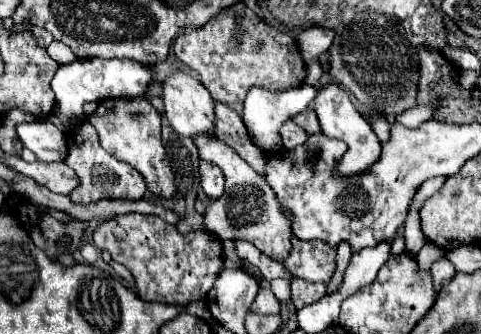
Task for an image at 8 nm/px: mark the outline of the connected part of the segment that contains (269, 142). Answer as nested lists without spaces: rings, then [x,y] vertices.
[[[302,85],[302,87],[290,89],[290,91],[276,91],[276,93],[252,87],[242,103],[242,119],[244,119],[244,125],[246,125],[252,141],[260,149],[264,149],[264,153],[282,151],[282,139],[278,139],[278,127],[282,127],[282,123],[286,123],[294,115],[302,113],[314,101],[316,93],[318,93],[318,89],[312,85]]]

